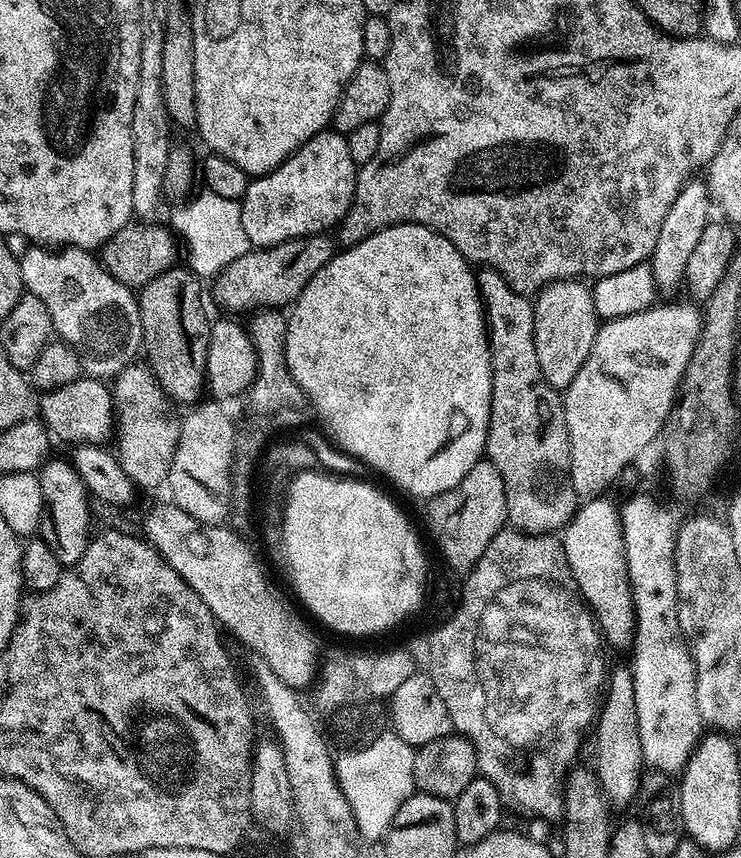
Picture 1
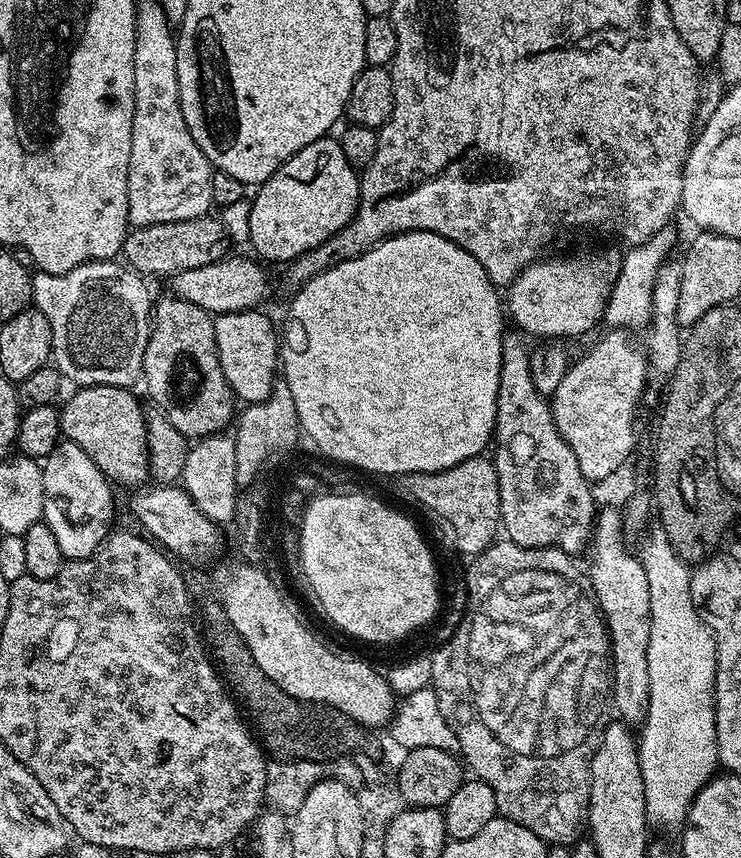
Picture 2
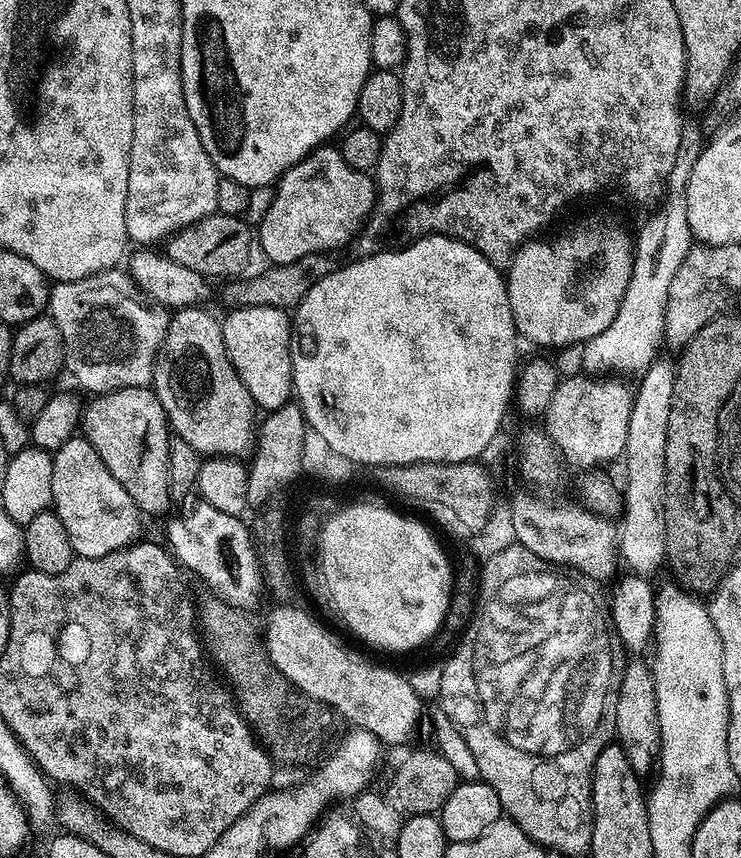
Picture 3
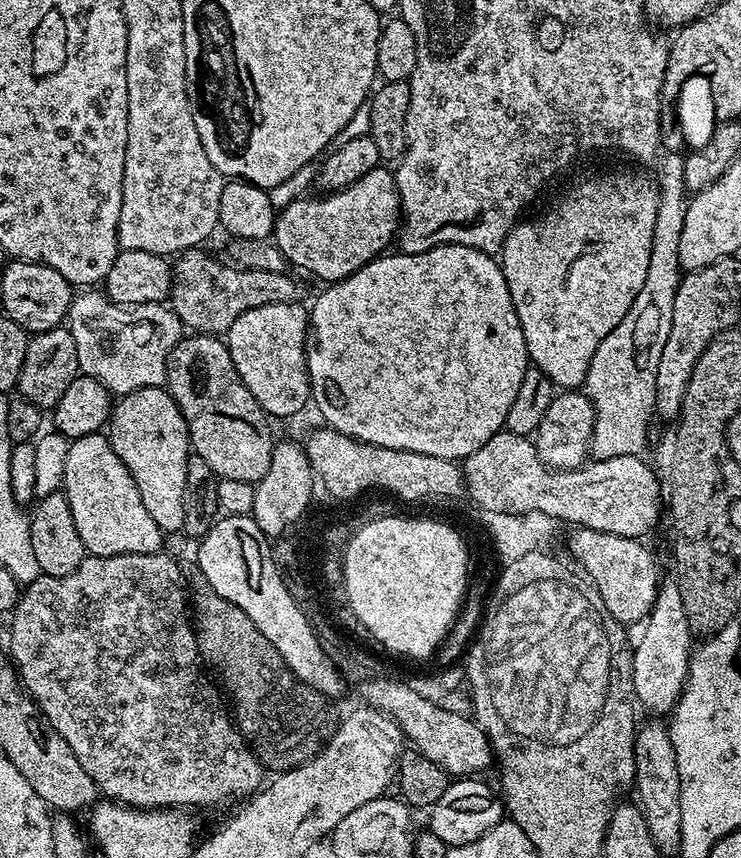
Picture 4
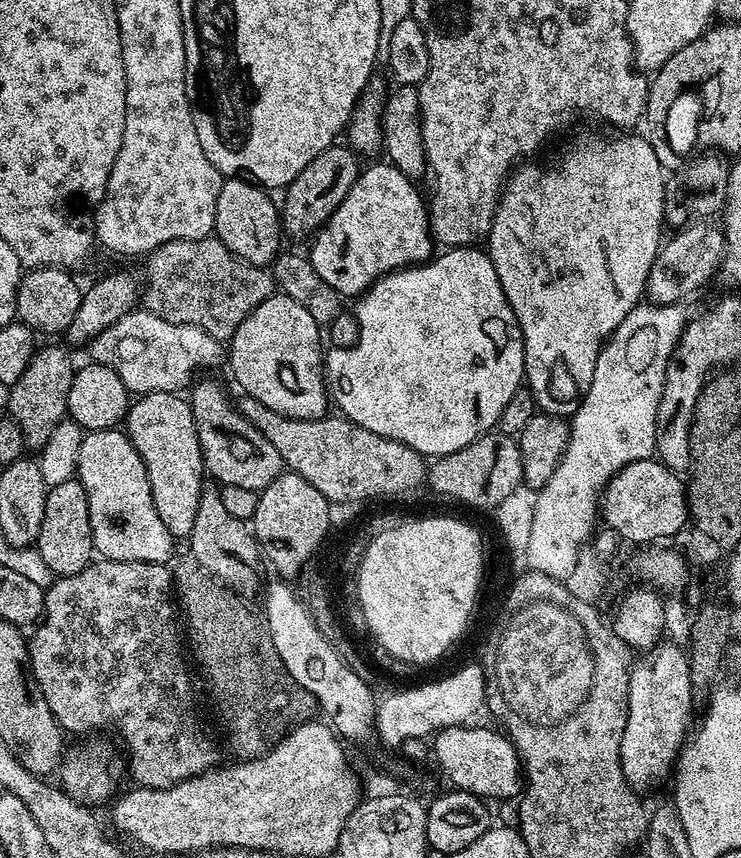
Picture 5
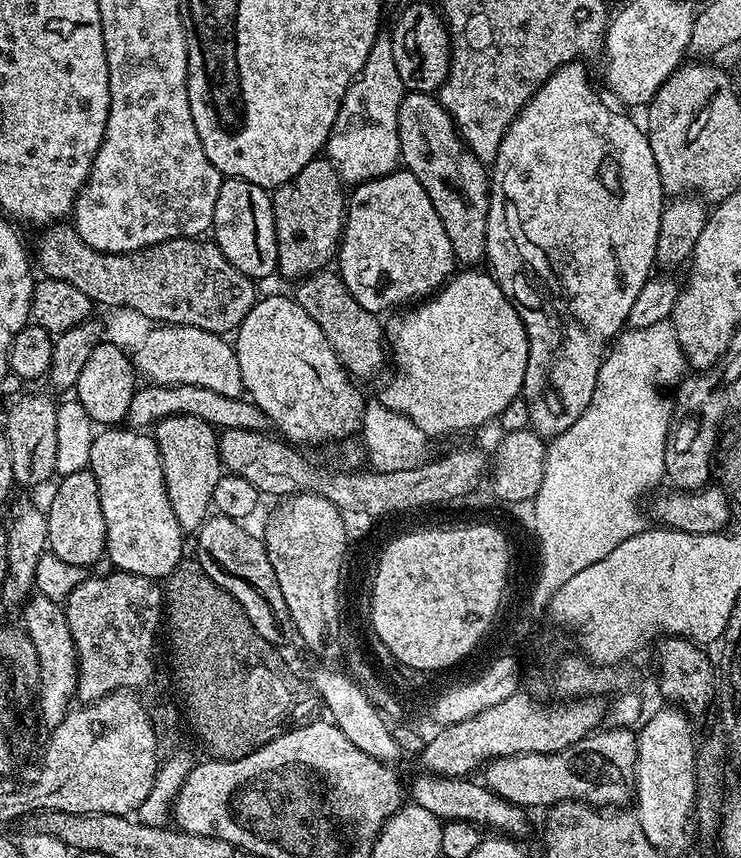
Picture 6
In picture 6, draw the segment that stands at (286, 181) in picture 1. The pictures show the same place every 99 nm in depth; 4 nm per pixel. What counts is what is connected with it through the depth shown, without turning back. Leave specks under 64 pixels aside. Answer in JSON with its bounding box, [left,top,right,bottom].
[338,170,458,314]

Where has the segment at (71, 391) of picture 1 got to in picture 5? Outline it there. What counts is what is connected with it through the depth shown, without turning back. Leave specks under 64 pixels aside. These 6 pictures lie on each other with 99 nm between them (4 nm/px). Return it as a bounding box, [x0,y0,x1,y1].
[126,392,206,538]

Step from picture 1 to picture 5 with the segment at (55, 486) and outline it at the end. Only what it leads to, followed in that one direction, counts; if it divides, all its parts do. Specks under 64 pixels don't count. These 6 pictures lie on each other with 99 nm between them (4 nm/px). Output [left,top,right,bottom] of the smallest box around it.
[76,428,174,564]

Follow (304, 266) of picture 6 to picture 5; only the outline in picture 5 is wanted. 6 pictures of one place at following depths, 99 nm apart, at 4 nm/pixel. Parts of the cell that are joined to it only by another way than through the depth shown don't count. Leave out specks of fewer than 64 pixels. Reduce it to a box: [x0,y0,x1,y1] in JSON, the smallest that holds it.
[282,146,362,241]

